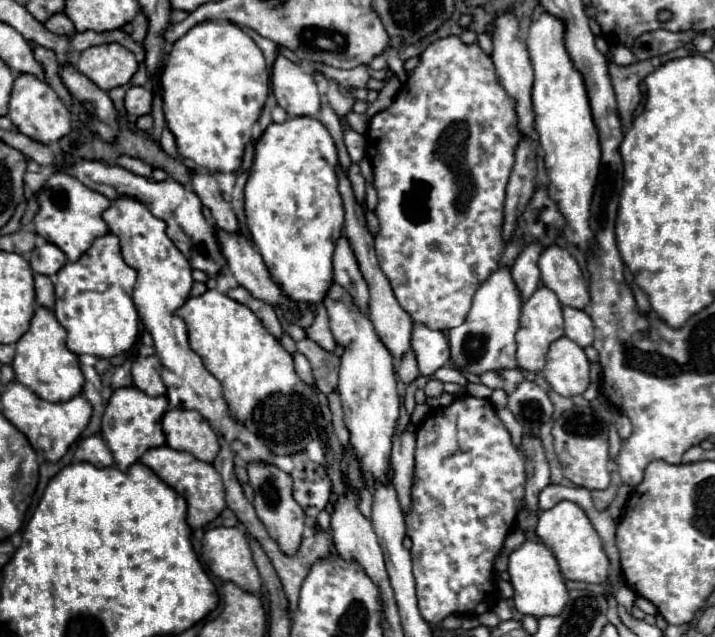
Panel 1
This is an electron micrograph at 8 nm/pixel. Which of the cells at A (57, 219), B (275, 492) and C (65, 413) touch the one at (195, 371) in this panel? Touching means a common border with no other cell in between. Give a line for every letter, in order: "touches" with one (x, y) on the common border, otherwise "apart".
A: touches (103, 218)
B: touches (260, 460)
C: apart

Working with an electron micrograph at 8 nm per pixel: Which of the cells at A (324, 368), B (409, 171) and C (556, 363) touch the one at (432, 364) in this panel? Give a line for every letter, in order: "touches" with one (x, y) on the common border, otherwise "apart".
A: apart
B: touches (427, 326)
C: apart

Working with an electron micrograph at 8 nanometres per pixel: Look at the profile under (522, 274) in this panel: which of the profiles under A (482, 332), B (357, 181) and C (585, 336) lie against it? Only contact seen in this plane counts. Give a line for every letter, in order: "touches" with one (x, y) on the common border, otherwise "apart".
A: touches (516, 284)
B: apart
C: apart

